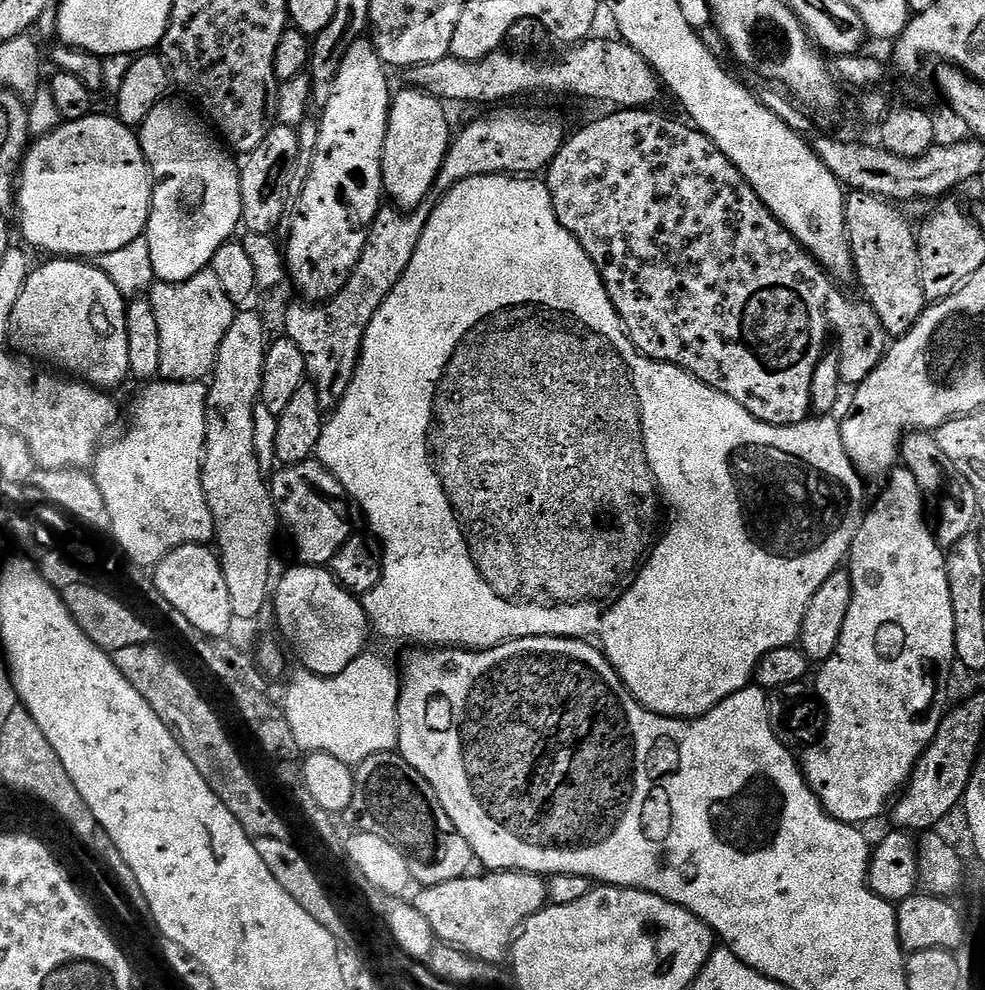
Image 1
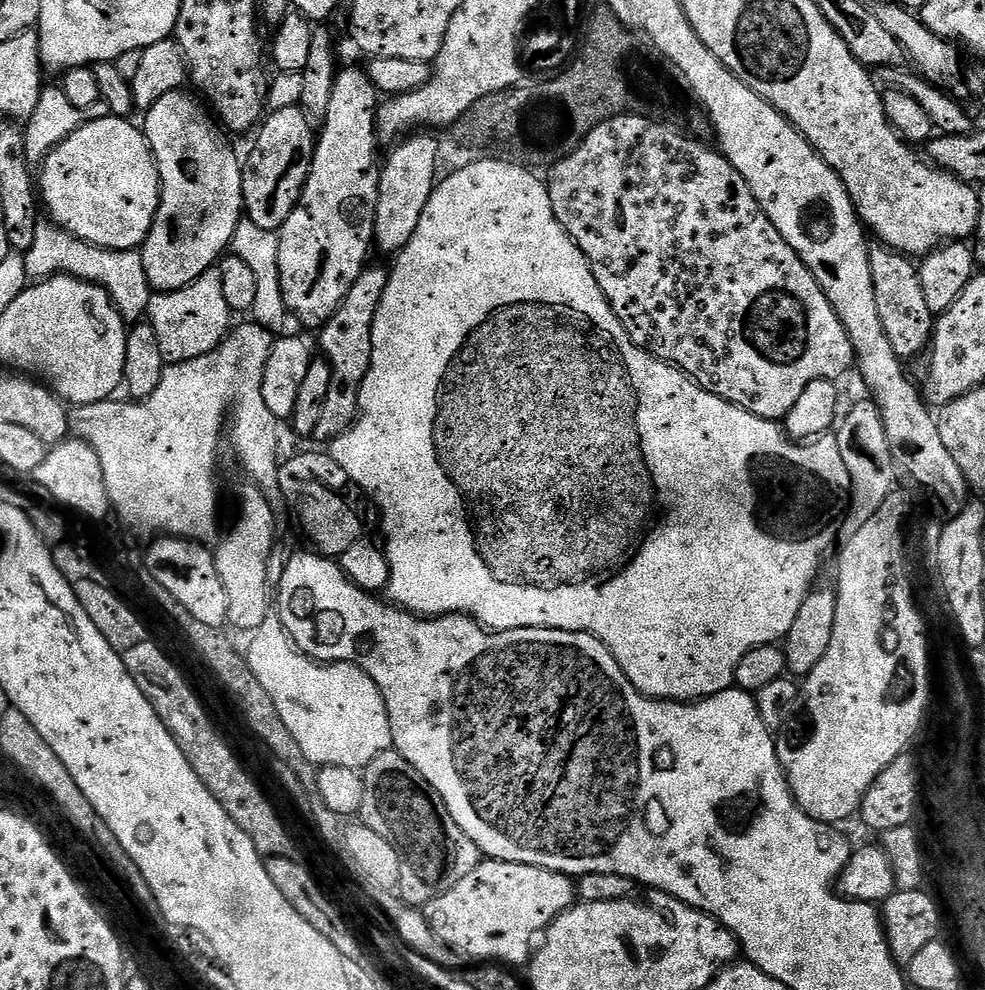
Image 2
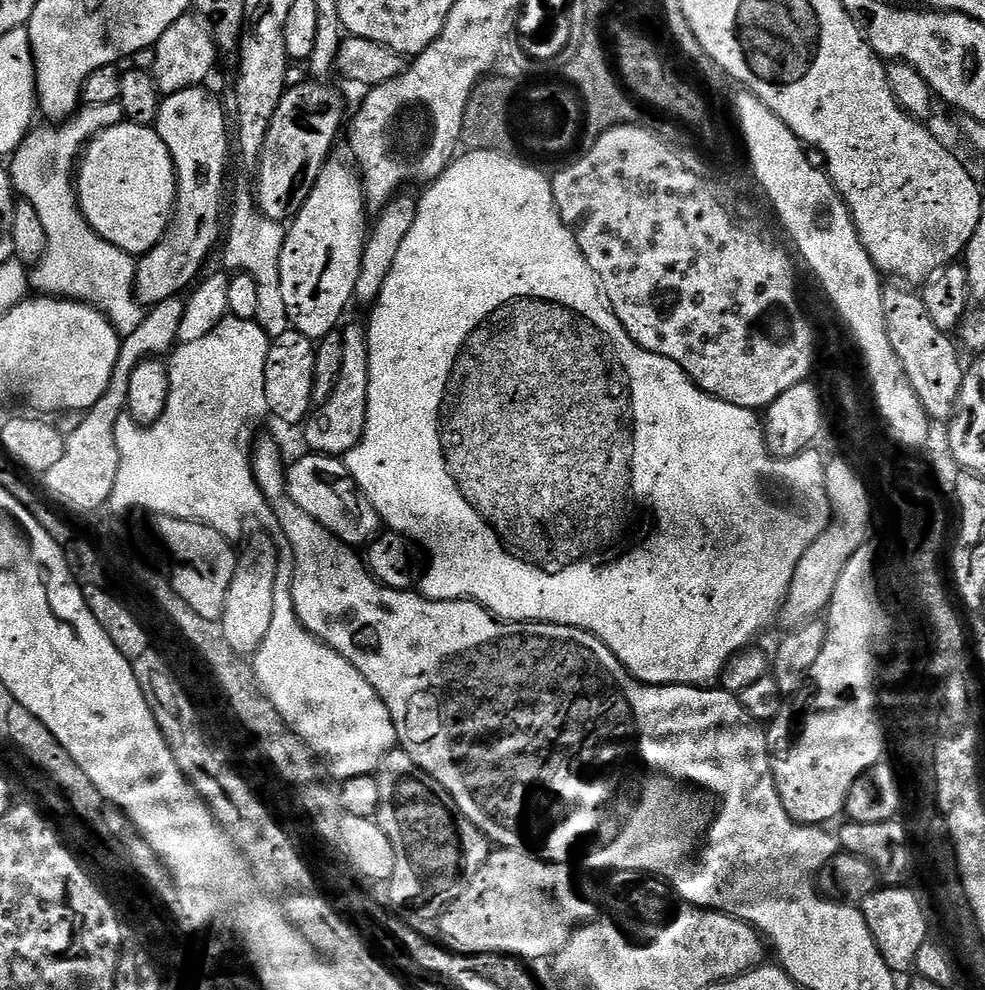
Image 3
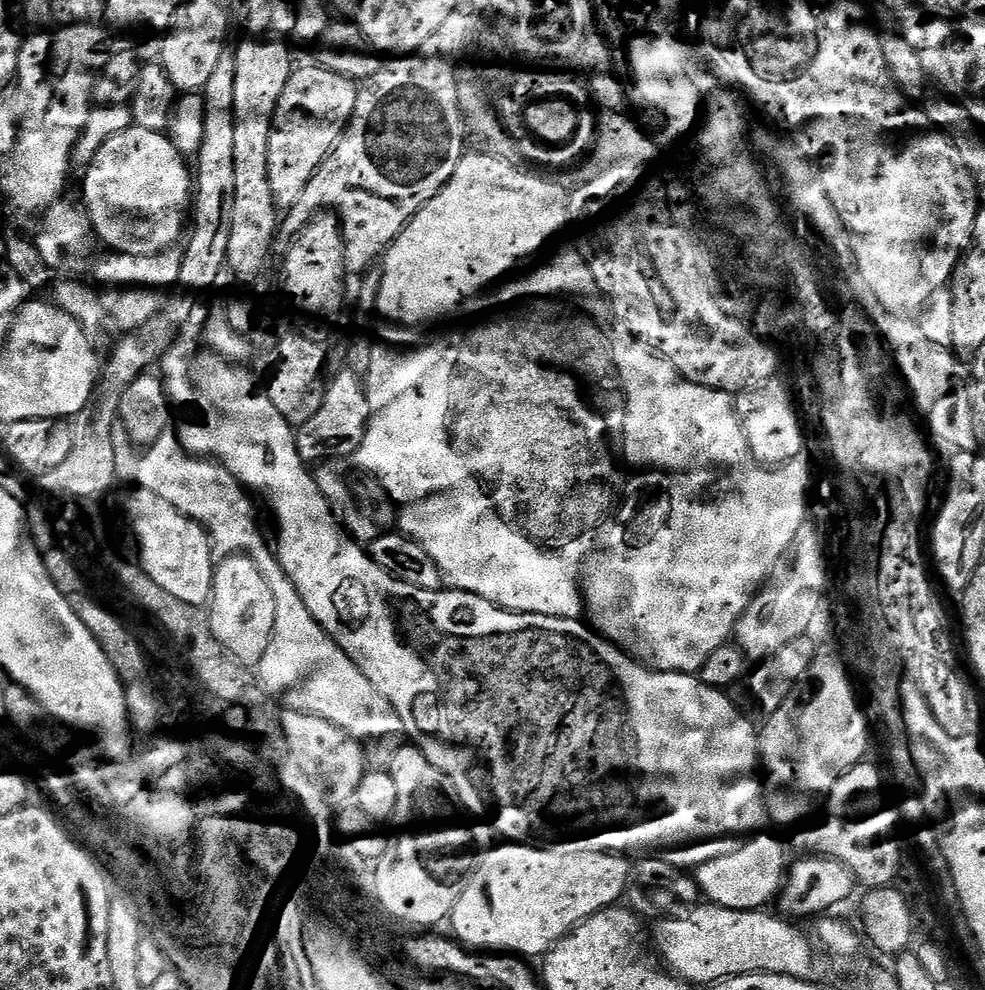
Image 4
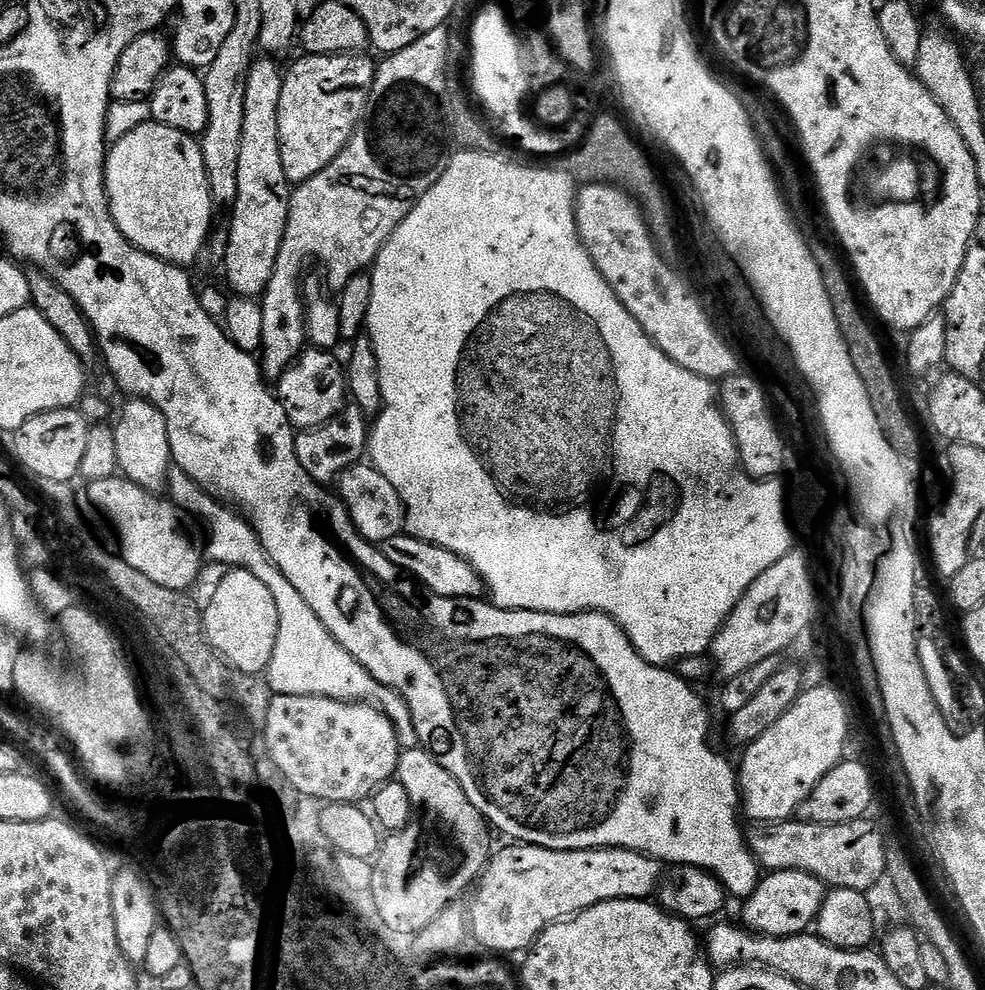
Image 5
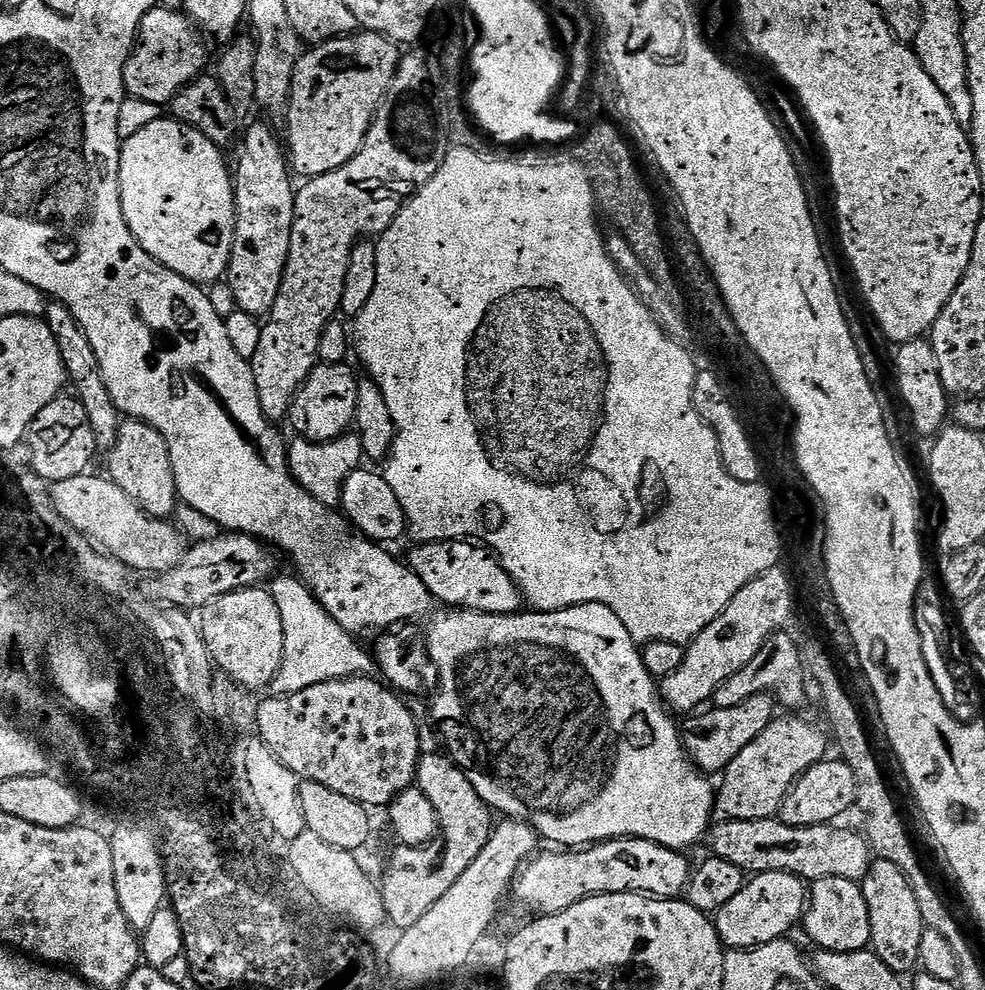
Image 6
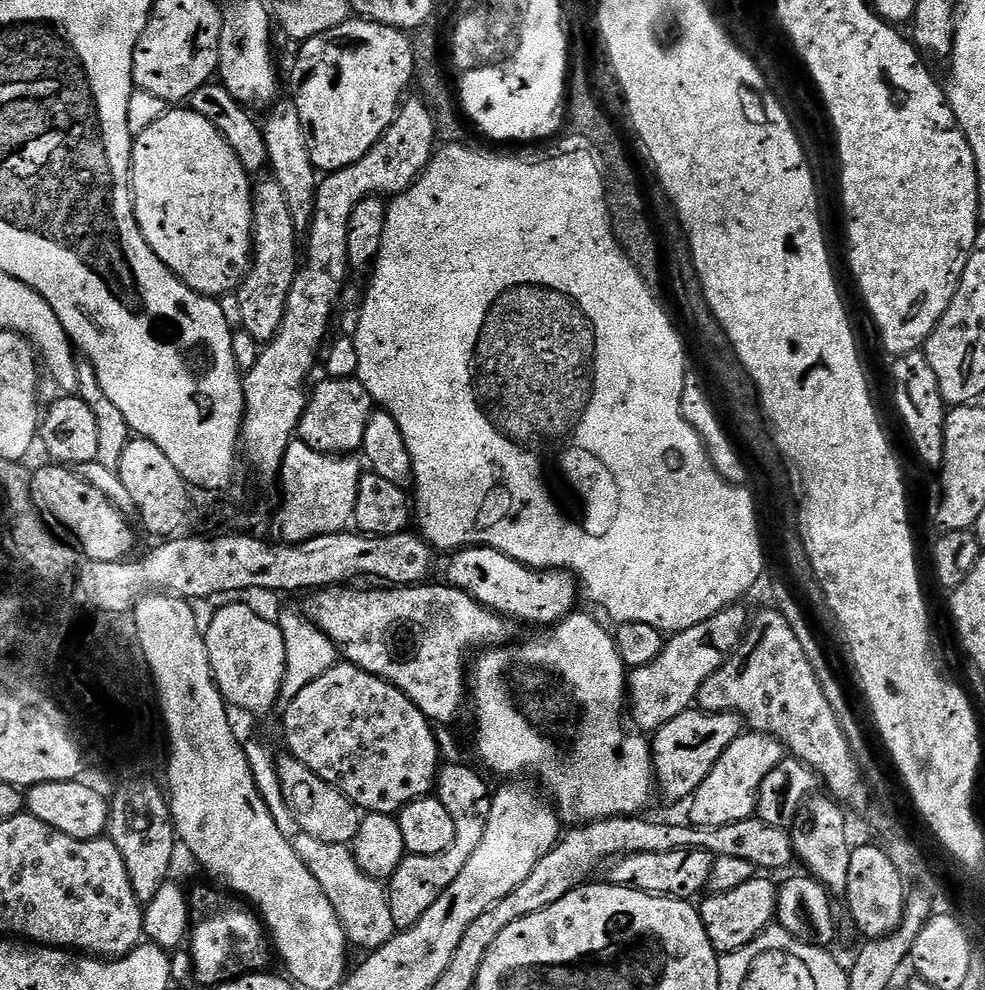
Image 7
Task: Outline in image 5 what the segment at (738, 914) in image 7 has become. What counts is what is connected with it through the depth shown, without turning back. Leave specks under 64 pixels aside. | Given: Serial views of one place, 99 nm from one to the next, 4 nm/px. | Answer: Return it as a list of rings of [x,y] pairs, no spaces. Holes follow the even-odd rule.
[[[768,872],[743,901],[743,927],[761,936],[798,936],[815,925],[826,895],[826,885],[805,872]]]

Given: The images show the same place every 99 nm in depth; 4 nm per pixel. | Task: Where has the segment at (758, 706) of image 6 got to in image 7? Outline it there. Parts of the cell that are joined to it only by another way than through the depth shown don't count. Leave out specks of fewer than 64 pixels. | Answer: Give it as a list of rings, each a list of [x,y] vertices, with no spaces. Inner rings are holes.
[[[689,710],[678,714],[651,737],[654,780],[668,800],[687,801],[714,770],[718,758],[742,735],[742,721],[735,712],[705,712]]]

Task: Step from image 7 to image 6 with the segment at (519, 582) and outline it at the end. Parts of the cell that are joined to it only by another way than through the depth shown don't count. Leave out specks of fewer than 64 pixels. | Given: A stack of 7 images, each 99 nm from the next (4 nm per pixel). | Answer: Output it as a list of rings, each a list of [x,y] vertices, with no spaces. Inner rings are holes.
[[[468,538],[420,542],[415,547],[406,556],[406,563],[414,574],[418,574],[418,578],[422,578],[433,601],[450,608],[465,608],[471,612],[499,616],[515,616],[521,611],[519,586],[487,547]]]

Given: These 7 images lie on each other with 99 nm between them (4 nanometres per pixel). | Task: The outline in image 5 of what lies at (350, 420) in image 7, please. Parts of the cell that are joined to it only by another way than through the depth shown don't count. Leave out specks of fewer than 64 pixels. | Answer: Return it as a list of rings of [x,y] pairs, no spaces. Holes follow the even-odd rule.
[[[305,347],[300,357],[281,374],[275,385],[274,392],[280,397],[282,410],[286,410],[286,418],[290,418],[293,428],[300,432],[308,432],[330,422],[346,406],[349,390],[345,365],[336,355],[332,350]]]

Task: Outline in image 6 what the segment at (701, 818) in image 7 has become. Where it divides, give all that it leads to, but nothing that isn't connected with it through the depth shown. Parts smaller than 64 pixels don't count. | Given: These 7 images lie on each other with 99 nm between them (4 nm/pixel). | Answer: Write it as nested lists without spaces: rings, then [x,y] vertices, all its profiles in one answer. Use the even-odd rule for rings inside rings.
[[[788,714],[785,720],[773,719],[756,738],[751,740],[736,757],[729,762],[722,773],[724,781],[718,784],[718,791],[714,796],[714,808],[721,817],[733,820],[771,820],[779,813],[780,804],[785,794],[807,768],[825,759],[830,740],[825,729],[811,724],[808,720],[799,720],[796,714]]]

